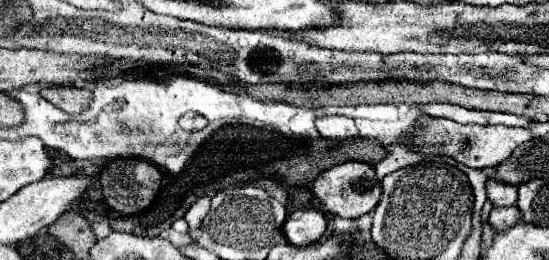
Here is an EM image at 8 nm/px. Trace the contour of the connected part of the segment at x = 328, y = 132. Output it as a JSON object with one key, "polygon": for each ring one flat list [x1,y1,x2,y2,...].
{"polygon":[[333,115,333,117,319,117,315,121,317,131,327,137,327,139,347,139,347,137,357,137,359,131,353,123,353,119,349,117,341,117,341,115]]}

